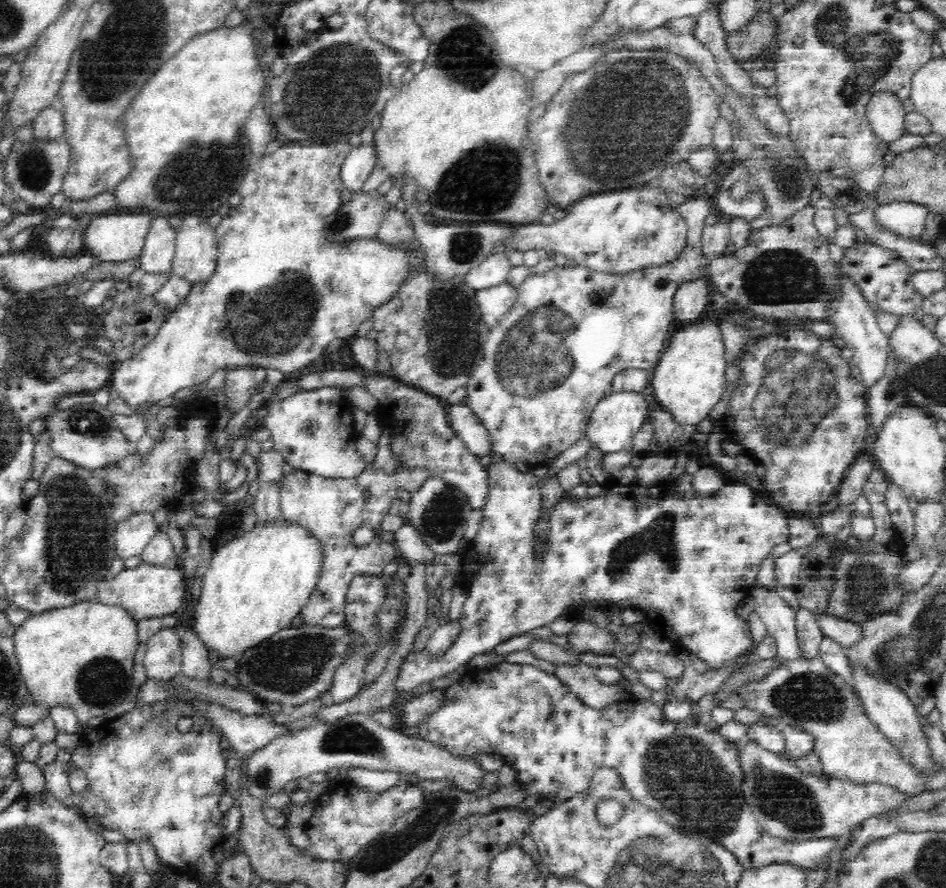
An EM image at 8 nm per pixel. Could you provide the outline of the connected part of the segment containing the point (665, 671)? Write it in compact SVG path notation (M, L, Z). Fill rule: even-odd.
M640 649L629 656L629 664L638 673L657 672L660 677L670 681L683 675L684 662L674 652L656 652Z

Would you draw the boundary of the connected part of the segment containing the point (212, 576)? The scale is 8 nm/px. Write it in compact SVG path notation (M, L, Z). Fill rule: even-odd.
M282 512L271 519L257 518L250 530L240 532L236 538L220 544L208 560L208 568L202 574L201 596L194 614L195 631L208 649L215 648L218 654L231 655L235 650L242 652L259 640L290 627L296 614L302 613L302 608L310 602L318 588L324 558L324 541L300 519L286 517Z

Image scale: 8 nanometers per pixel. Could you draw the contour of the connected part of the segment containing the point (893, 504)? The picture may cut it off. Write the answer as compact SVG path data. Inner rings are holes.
M890 482L885 503L899 532L910 538L914 535L915 522L908 500L907 493L898 484Z

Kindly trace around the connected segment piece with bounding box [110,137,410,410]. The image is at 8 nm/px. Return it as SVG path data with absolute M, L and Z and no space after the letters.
M346 138L336 142L326 144L310 144L287 140L280 148L264 155L262 160L252 161L249 166L242 184L238 191L242 195L242 201L236 206L231 206L228 214L224 214L220 224L214 228L214 237L216 242L216 264L214 270L196 282L191 282L188 292L180 298L173 306L171 313L166 316L166 320L159 328L156 338L148 344L140 354L134 358L119 362L110 373L111 386L120 392L122 398L134 410L143 406L149 406L155 401L166 398L177 390L205 382L212 378L218 372L232 372L232 370L242 370L242 368L261 368L266 372L276 370L282 372L287 377L297 377L305 366L314 364L318 358L325 354L331 342L336 340L345 341L346 338L357 334L359 324L370 318L373 308L388 298L388 295L398 288L398 282L404 278L404 272L408 268L408 257L404 253L396 253L386 249L382 242L375 238L356 238L344 241L330 240L325 234L324 218L334 212L340 204L341 192L345 188L340 180L339 168L342 161L346 158L348 152L352 150L352 145Z

